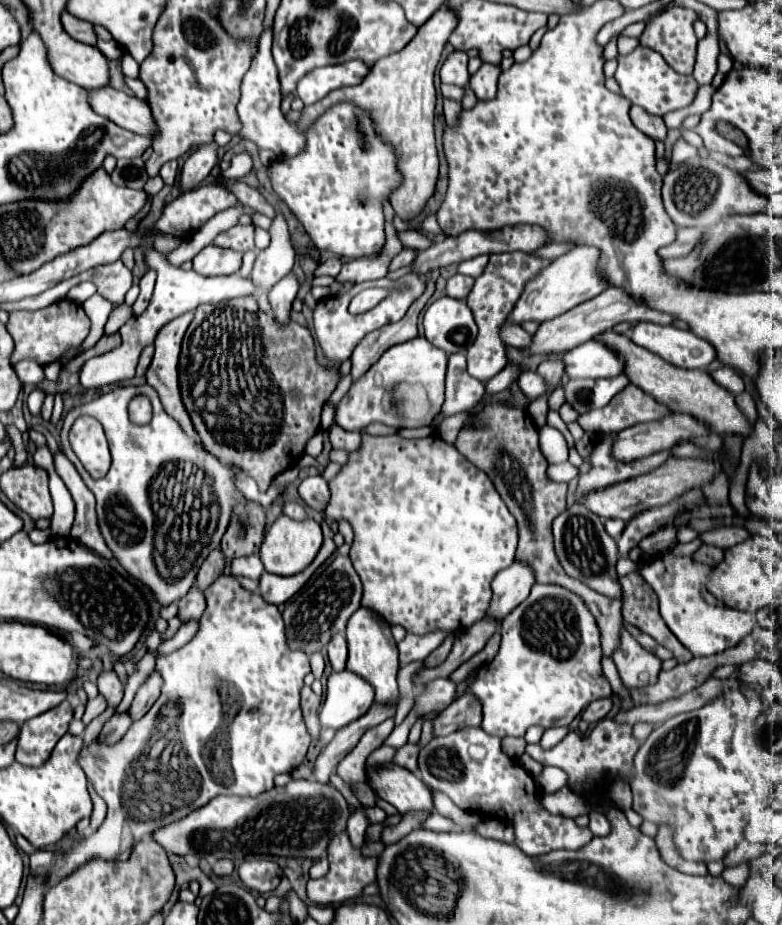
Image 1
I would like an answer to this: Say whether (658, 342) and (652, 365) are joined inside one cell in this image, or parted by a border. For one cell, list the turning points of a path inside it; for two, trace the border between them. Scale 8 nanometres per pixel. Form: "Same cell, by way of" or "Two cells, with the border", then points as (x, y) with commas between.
Two cells, with the border (629, 336), (634, 344), (660, 355), (662, 360), (678, 366), (678, 368), (682, 367), (688, 370), (706, 369)

